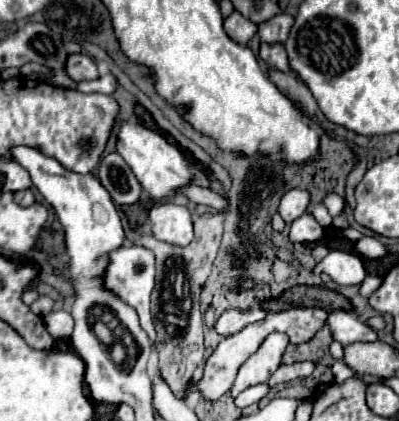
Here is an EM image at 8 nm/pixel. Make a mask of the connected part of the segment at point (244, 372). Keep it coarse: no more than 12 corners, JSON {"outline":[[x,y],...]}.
{"outline":[[273,333],[241,365],[231,395],[267,383],[281,365],[287,335]]}

